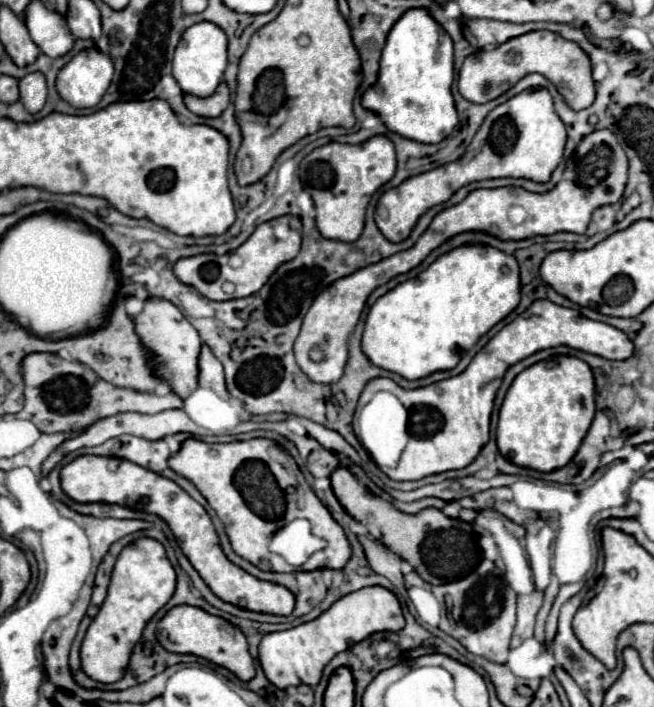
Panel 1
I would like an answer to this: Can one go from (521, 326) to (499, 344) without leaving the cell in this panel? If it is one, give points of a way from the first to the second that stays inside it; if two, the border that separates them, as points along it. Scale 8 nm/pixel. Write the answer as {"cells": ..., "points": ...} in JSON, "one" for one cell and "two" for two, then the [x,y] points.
{"cells":"one","points":[[515,342]]}

